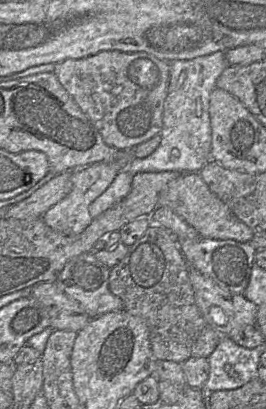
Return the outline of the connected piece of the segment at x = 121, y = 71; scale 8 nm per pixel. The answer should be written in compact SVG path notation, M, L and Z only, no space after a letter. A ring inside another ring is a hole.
M100 51L56 63L53 73L92 121L103 142L117 150L131 150L162 129L169 63L145 52Z

